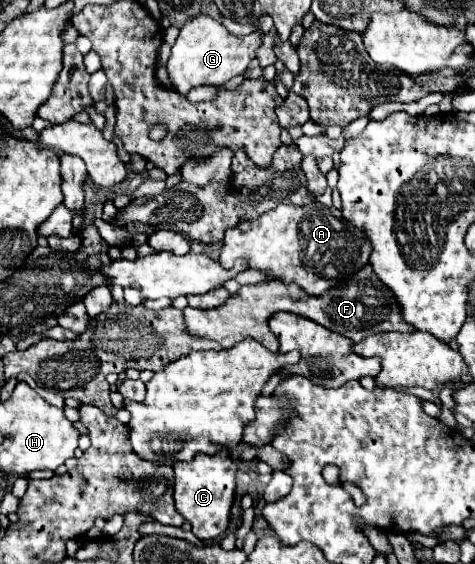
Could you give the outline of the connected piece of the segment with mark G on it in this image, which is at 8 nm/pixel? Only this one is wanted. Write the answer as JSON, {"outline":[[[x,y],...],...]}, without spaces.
{"outline":[[[198,16],[194,20],[188,20],[182,26],[182,30],[172,46],[172,54],[166,64],[168,80],[170,80],[172,88],[176,92],[180,92],[182,96],[186,96],[196,86],[204,86],[204,84],[222,86],[230,78],[246,72],[246,68],[248,68],[250,60],[256,56],[256,48],[260,44],[262,44],[262,40],[260,40],[258,32],[244,36],[244,38],[236,38],[214,18]]]}

